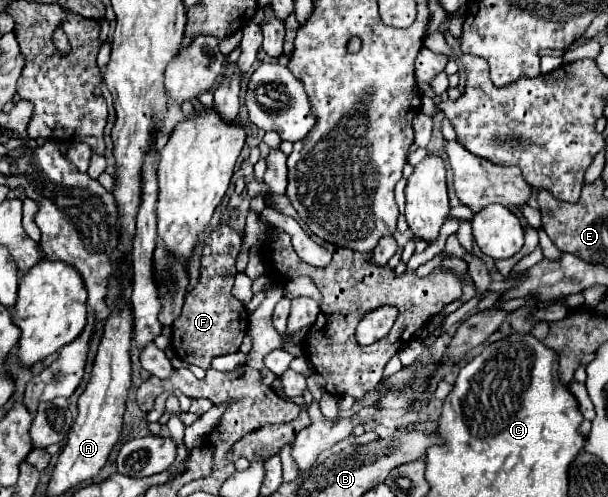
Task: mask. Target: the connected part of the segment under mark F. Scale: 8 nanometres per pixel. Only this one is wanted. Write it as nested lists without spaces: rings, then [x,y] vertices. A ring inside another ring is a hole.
[[[221,224],[205,240],[199,284],[185,296],[183,312],[175,320],[173,336],[171,336],[173,350],[187,364],[195,364],[207,370],[211,366],[211,358],[237,352],[243,336],[247,334],[249,312],[233,296],[233,282],[235,282],[235,272],[237,272],[235,258],[239,250],[241,250],[241,238],[229,224]]]

